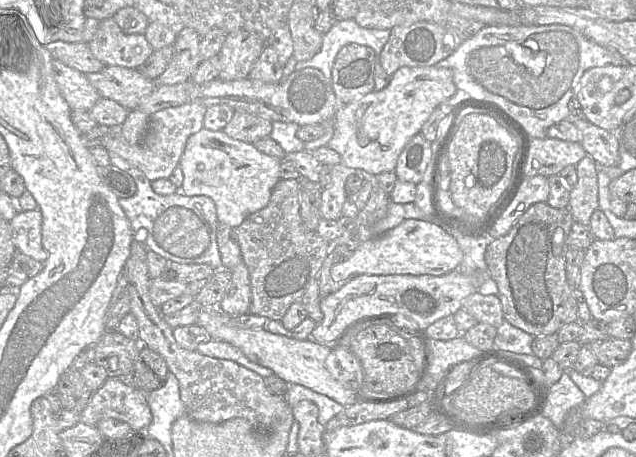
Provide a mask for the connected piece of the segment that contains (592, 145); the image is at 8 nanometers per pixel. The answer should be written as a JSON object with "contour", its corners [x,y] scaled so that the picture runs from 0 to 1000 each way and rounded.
{"contour":[[[899,260],[915,293],[914,319],[943,365],[970,363],[973,317],[964,287],[943,280],[921,260]]]}

